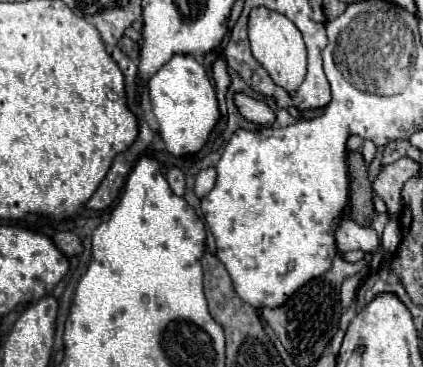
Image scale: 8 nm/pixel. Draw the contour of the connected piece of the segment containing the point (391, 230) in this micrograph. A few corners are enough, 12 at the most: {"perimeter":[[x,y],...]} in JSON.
{"perimeter":[[390,220],[382,234],[382,246],[394,252],[400,242],[398,222]]}

